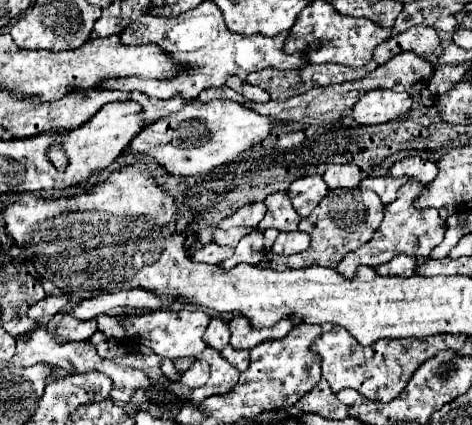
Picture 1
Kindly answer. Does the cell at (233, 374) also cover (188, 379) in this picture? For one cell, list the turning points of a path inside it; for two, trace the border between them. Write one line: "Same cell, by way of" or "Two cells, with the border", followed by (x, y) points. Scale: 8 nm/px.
Two cells, with the border (193, 389), (202, 388), (210, 378), (209, 363), (205, 359)

